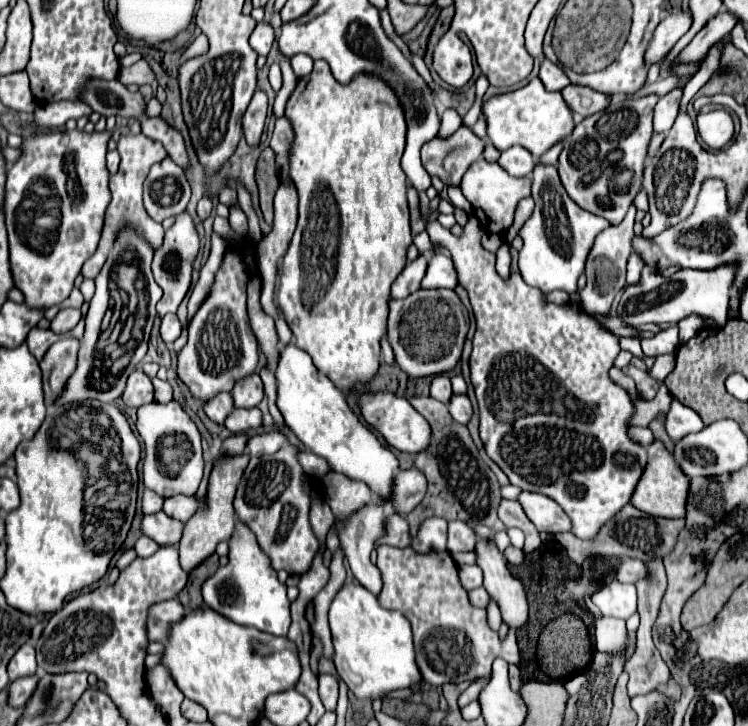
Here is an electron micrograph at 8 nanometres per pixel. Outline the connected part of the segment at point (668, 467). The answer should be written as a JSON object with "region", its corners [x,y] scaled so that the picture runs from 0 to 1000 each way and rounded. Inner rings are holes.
{"region":[[[874,606],[866,614],[866,636],[864,645],[850,667],[850,675],[845,678],[842,694],[869,711],[882,711],[882,713],[912,713],[914,711],[914,694],[917,694],[917,672],[920,672],[922,658],[912,656],[906,650],[906,639],[901,639],[901,631],[896,623],[888,617],[882,606]]]}

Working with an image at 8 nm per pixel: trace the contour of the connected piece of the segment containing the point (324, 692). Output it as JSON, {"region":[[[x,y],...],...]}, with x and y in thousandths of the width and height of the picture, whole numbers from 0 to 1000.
{"region":[[[425,931],[425,956],[436,978],[449,978],[452,967],[452,934],[449,931]]]}

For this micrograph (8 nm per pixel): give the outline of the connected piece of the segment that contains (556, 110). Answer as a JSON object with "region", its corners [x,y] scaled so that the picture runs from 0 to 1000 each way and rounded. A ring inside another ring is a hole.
{"region":[[[711,107],[701,121],[687,127],[663,129],[644,143],[644,157],[650,163],[652,190],[666,207],[676,207],[687,198],[703,204],[714,218],[725,215],[746,193],[754,193],[767,179],[767,165],[762,149],[751,138],[749,127],[733,127],[719,107]]]}

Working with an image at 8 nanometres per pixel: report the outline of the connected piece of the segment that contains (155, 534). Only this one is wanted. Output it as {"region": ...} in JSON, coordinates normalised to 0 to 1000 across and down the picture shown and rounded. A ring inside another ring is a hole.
{"region":[[[219,705],[190,711],[190,738],[203,741],[211,752],[227,752],[243,741],[243,719],[227,716]]]}

